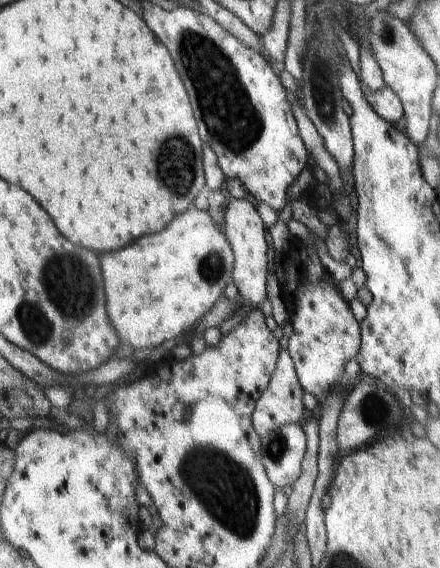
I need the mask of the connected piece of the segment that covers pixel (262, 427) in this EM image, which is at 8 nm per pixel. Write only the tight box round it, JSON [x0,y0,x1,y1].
[252,348,305,438]

